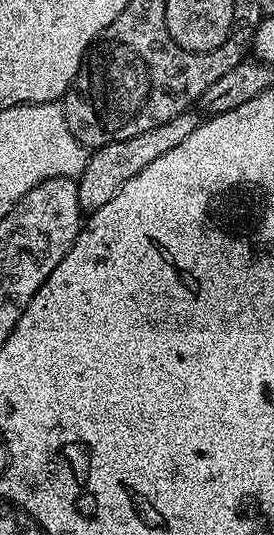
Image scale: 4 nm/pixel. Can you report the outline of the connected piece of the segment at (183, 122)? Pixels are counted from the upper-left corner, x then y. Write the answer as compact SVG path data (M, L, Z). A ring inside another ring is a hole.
M193 112L180 114L167 120L167 124L159 124L147 132L139 132L139 136L115 140L106 146L96 147L86 157L83 172L76 179L82 211L92 212L103 208L103 204L107 204L107 200L111 200L111 196L115 196L119 188L123 188L123 184L131 180L131 176L139 176L139 172L147 168L147 164L152 164L153 161L159 160L159 156L171 152L171 148L183 144L183 140L187 140L187 136L191 136L191 132L195 132L197 127L199 118L196 113L194 114Z

